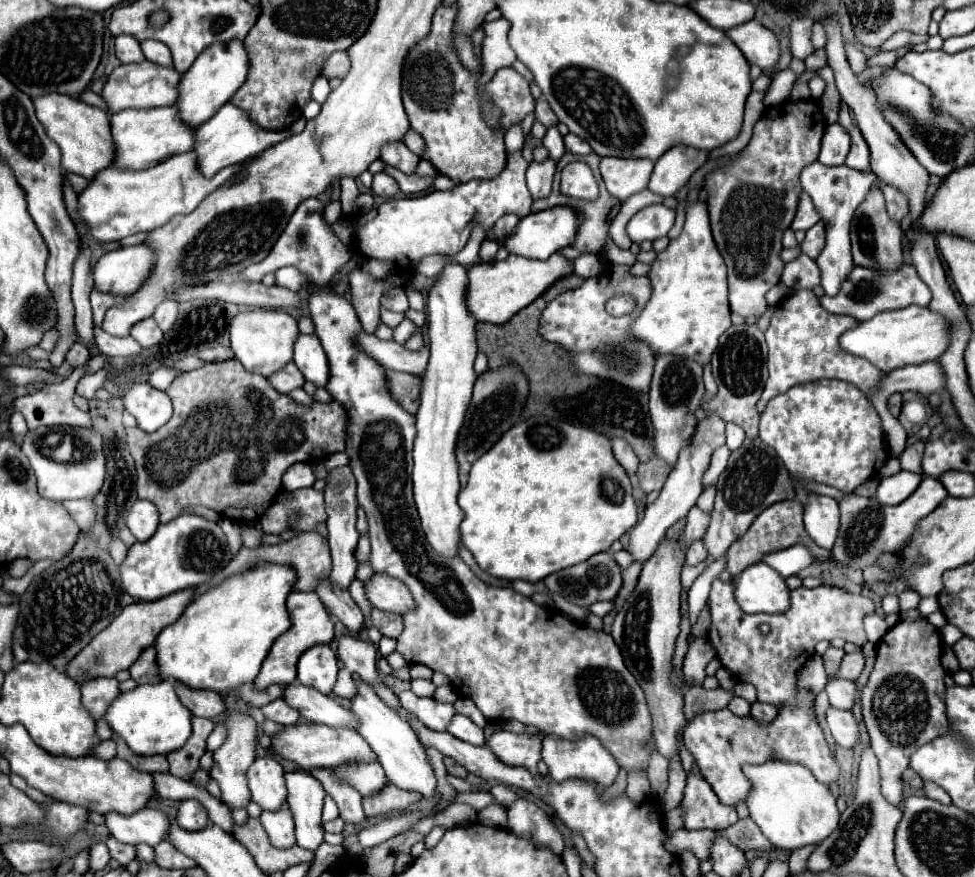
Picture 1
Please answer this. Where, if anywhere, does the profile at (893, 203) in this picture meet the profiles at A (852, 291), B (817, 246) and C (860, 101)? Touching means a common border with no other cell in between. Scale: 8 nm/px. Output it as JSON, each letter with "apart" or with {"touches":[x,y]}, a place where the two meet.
{"A":"apart","B":"apart","C":{"touches":[898,190]}}

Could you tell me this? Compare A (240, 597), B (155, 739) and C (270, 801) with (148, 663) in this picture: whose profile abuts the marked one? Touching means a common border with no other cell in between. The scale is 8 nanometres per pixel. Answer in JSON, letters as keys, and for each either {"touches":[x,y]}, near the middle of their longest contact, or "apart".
{"A":{"touches":[155,663]},"B":{"touches":[149,683]},"C":"apart"}

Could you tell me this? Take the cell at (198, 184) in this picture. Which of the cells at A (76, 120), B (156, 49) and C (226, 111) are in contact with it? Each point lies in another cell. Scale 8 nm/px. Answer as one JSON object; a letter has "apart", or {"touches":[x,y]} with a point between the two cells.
{"A":{"touches":[100,170]},"B":"apart","C":{"touches":[216,173]}}

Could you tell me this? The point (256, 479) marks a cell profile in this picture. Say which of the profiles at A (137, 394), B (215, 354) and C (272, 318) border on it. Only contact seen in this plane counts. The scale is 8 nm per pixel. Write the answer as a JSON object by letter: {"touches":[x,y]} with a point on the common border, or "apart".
{"A":{"touches":[165,422]},"B":{"touches":[220,360]},"C":{"touches":[249,370]}}

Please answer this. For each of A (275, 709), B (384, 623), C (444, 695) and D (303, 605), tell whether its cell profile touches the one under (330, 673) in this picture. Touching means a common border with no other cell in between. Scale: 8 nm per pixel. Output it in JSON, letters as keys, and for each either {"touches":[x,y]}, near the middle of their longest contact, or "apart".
{"A":"apart","B":"apart","C":"apart","D":{"touches":[302,653]}}

